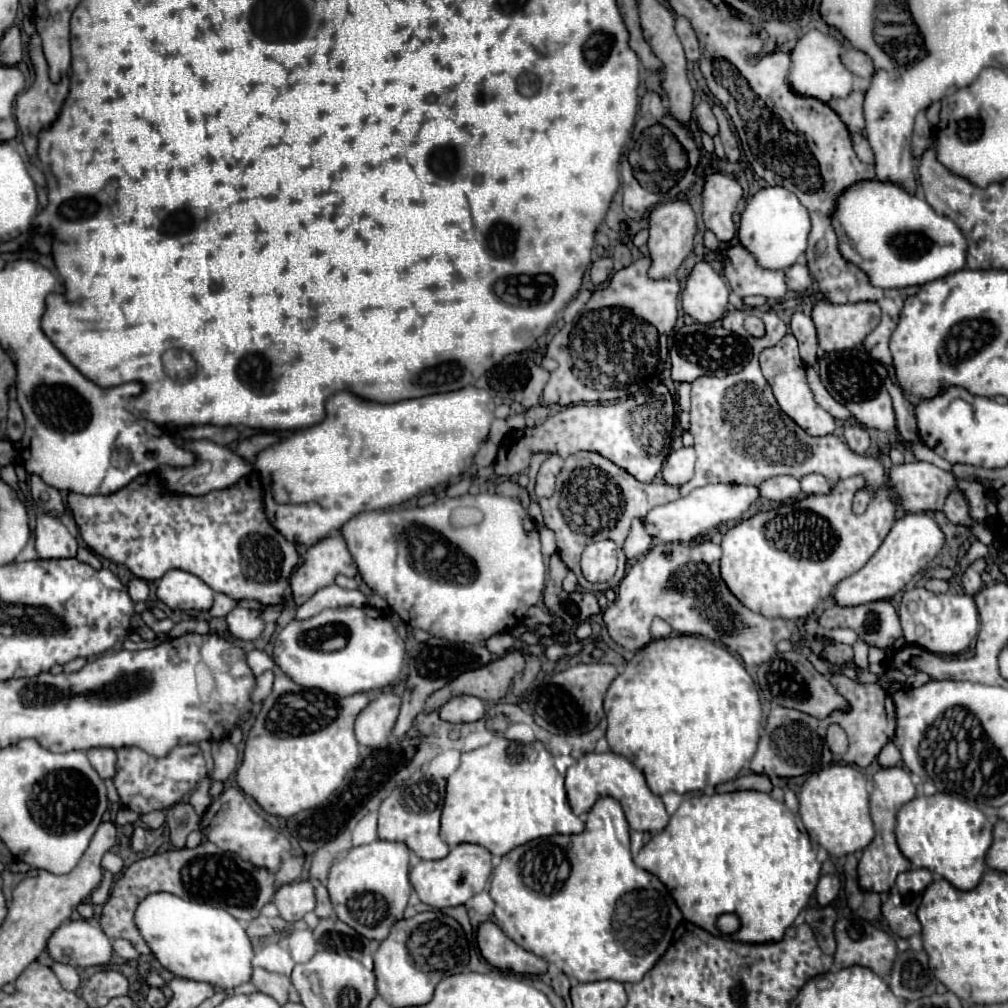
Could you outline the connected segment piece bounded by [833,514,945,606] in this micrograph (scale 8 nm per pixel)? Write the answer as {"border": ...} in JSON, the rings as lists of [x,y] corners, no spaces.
{"border":[[[905,514],[893,524],[891,532],[887,534],[879,550],[871,556],[871,560],[859,572],[837,584],[833,598],[841,606],[857,606],[869,600],[889,600],[897,592],[901,592],[913,580],[913,576],[941,552],[943,544],[945,534],[929,514]]]}

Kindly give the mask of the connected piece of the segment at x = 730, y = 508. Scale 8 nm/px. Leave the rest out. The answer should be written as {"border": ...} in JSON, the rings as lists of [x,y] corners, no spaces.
{"border":[[[707,484],[703,488],[695,488],[685,498],[669,502],[665,506],[655,506],[645,520],[645,528],[649,534],[663,542],[691,542],[693,538],[721,526],[727,522],[737,522],[741,516],[759,500],[759,488],[751,484]]]}

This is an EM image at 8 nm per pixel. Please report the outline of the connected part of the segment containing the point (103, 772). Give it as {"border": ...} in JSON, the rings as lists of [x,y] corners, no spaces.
{"border":[[[91,748],[87,752],[87,758],[101,778],[113,778],[115,776],[115,764],[117,764],[115,750],[111,750],[111,748]]]}

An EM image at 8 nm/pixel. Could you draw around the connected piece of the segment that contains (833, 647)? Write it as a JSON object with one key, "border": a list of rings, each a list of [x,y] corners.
{"border":[[[831,642],[823,646],[823,658],[829,664],[837,664],[843,666],[847,662],[853,662],[853,646],[849,644],[839,644],[839,642]]]}

